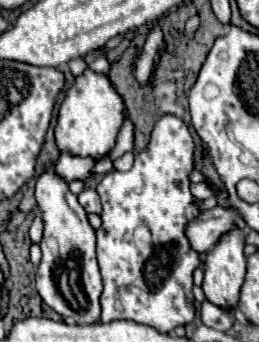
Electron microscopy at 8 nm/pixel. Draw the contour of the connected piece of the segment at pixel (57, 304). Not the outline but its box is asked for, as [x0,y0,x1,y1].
[36,165,102,325]

